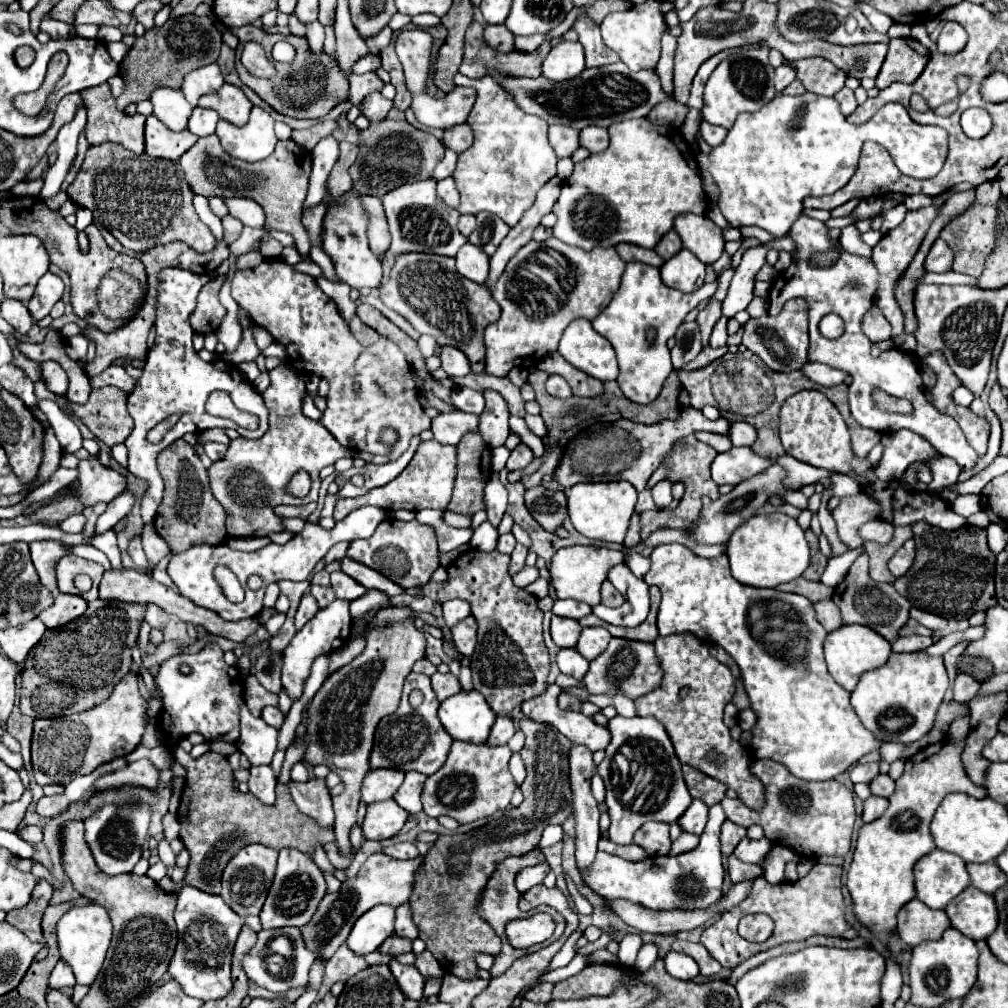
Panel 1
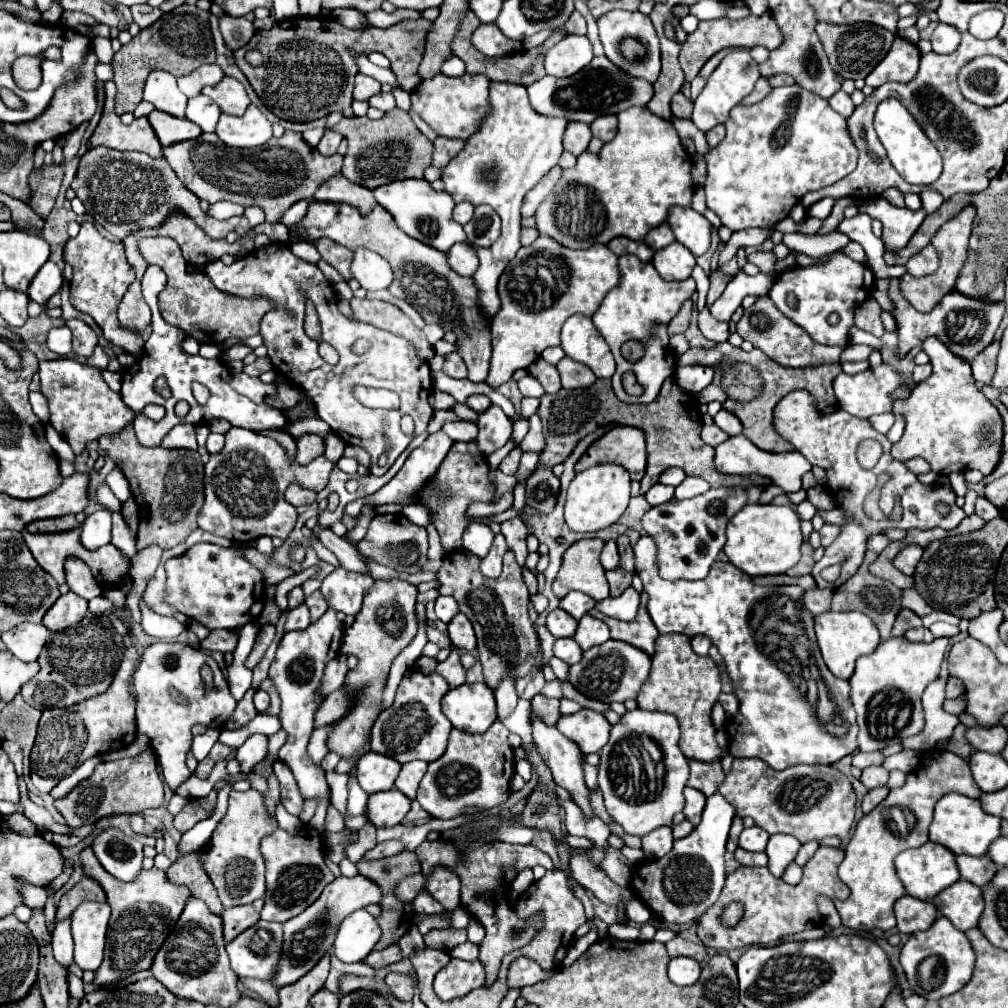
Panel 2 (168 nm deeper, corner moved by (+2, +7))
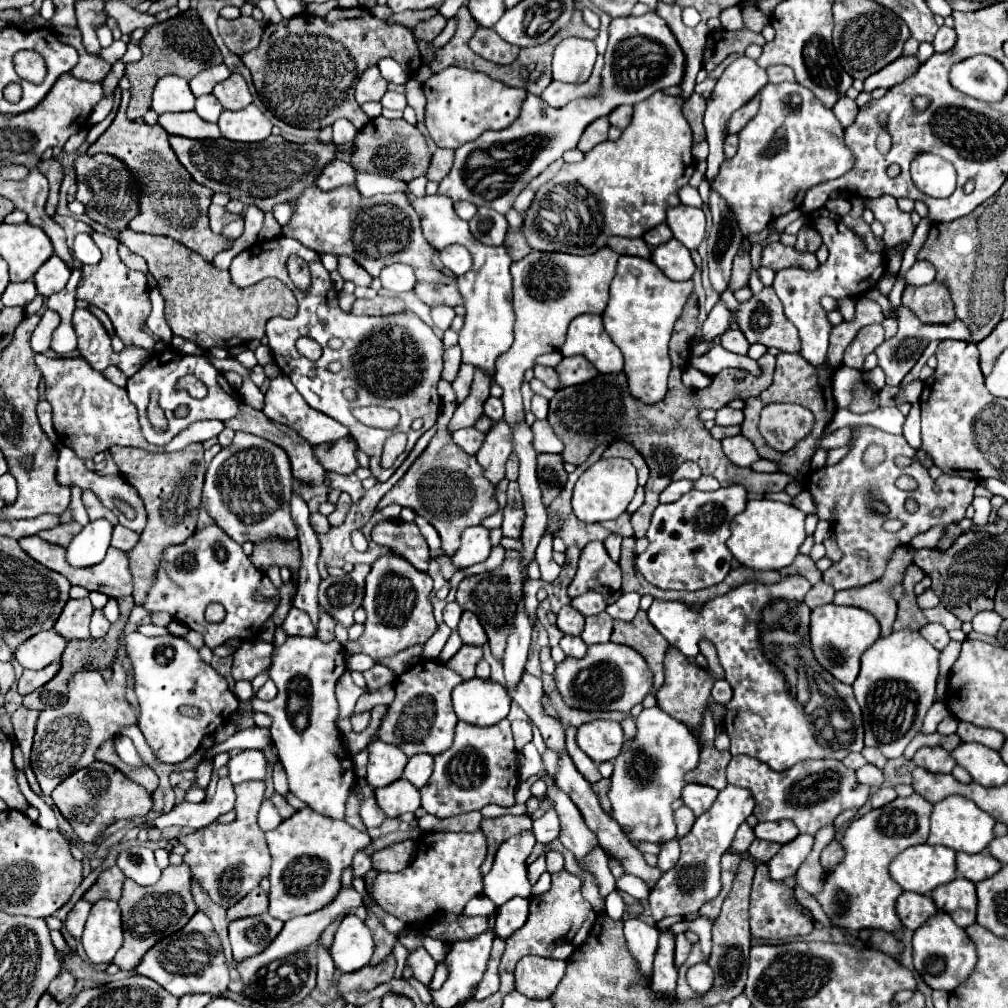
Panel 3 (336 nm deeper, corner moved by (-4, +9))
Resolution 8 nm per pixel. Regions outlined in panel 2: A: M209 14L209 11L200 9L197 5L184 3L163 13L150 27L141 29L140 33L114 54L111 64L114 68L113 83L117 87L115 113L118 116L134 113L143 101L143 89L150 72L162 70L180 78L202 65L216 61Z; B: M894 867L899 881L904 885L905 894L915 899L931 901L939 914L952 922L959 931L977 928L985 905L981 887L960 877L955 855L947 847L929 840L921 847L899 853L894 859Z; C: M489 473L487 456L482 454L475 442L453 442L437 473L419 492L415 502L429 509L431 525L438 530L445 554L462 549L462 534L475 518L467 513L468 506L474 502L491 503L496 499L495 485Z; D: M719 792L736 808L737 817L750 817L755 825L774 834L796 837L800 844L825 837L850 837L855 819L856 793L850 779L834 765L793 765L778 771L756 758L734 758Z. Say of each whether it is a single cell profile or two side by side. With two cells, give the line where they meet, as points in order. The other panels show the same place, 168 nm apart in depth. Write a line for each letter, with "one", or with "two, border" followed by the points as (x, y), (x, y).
A: one
B: two, border (961, 878), (943, 888), (931, 900)
C: one
D: one

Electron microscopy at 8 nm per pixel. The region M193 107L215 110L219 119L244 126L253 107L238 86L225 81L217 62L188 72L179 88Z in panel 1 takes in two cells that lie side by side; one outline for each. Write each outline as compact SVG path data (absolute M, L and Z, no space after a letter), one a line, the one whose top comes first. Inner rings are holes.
M213 62L213 64L188 72L184 76L184 81L182 81L182 86L179 89L188 100L188 103L192 104L193 107L197 107L201 96L218 91L224 83L226 81L222 71L220 71L217 62Z
M226 82L218 91L201 96L197 107L215 110L219 119L244 126L249 121L253 104L241 88Z

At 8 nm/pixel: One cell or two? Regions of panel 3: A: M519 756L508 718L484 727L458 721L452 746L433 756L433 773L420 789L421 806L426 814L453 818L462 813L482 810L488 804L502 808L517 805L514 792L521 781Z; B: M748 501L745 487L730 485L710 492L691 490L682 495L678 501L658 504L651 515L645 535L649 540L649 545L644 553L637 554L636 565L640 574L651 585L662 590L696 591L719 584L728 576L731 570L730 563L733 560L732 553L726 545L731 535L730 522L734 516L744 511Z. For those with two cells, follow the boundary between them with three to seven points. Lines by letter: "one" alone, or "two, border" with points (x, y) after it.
A: one
B: one

